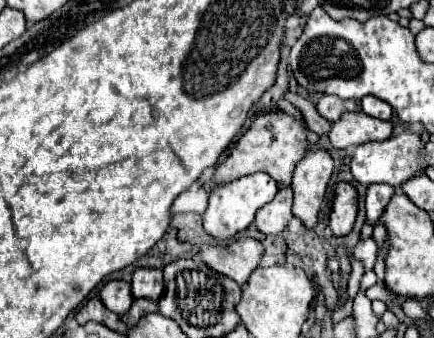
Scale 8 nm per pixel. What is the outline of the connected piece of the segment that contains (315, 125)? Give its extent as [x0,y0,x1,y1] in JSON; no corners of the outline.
[284,90,330,136]

